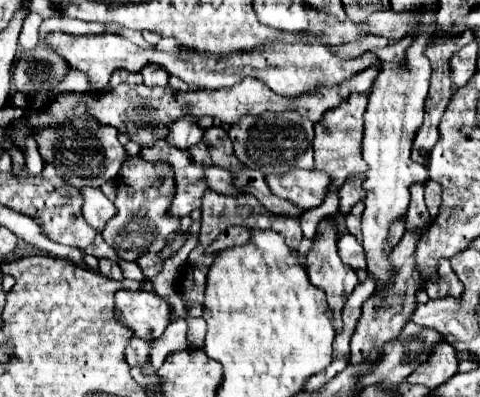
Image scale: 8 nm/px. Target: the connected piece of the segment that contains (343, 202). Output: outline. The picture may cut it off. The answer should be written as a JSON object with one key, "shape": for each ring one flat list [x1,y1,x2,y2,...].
{"shape":[[352,178,348,179,342,187,340,187,340,213,342,215,348,215,350,209,362,201,366,195,365,190,362,187,362,179]]}

